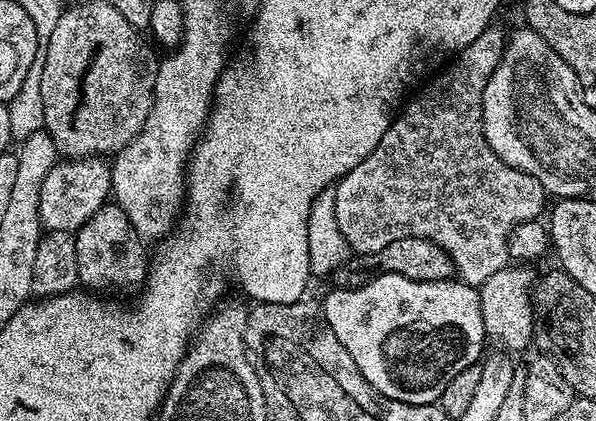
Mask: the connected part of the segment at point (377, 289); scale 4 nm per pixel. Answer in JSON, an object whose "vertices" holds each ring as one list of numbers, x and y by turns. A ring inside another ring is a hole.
{"vertices":[[376,273,369,283,357,285,340,285,322,300,324,316,334,329,334,337,342,341,346,353,354,357,358,373,370,381,378,393,394,401,410,405,436,403,442,397,442,389,470,365,481,358,480,350,486,344,480,292,468,283,456,283,443,279,437,283,410,281,410,277]]}

